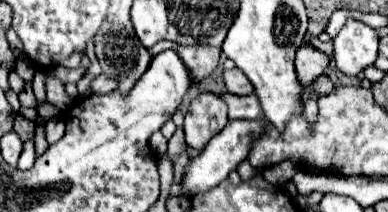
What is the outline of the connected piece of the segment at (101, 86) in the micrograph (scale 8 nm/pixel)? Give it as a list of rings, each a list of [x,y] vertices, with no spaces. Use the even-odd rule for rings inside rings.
[[[104,74],[96,76],[90,84],[90,94],[108,94],[116,88],[116,82],[112,82],[112,78],[104,78]]]

